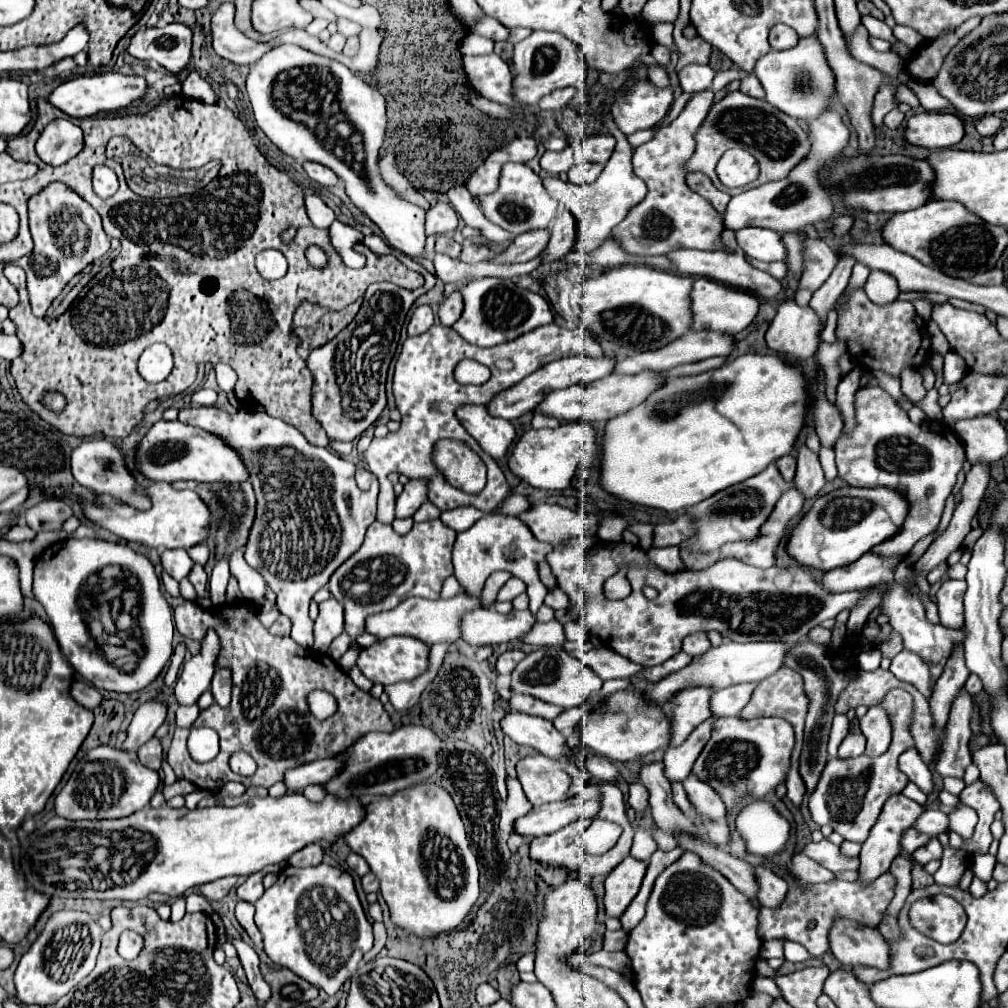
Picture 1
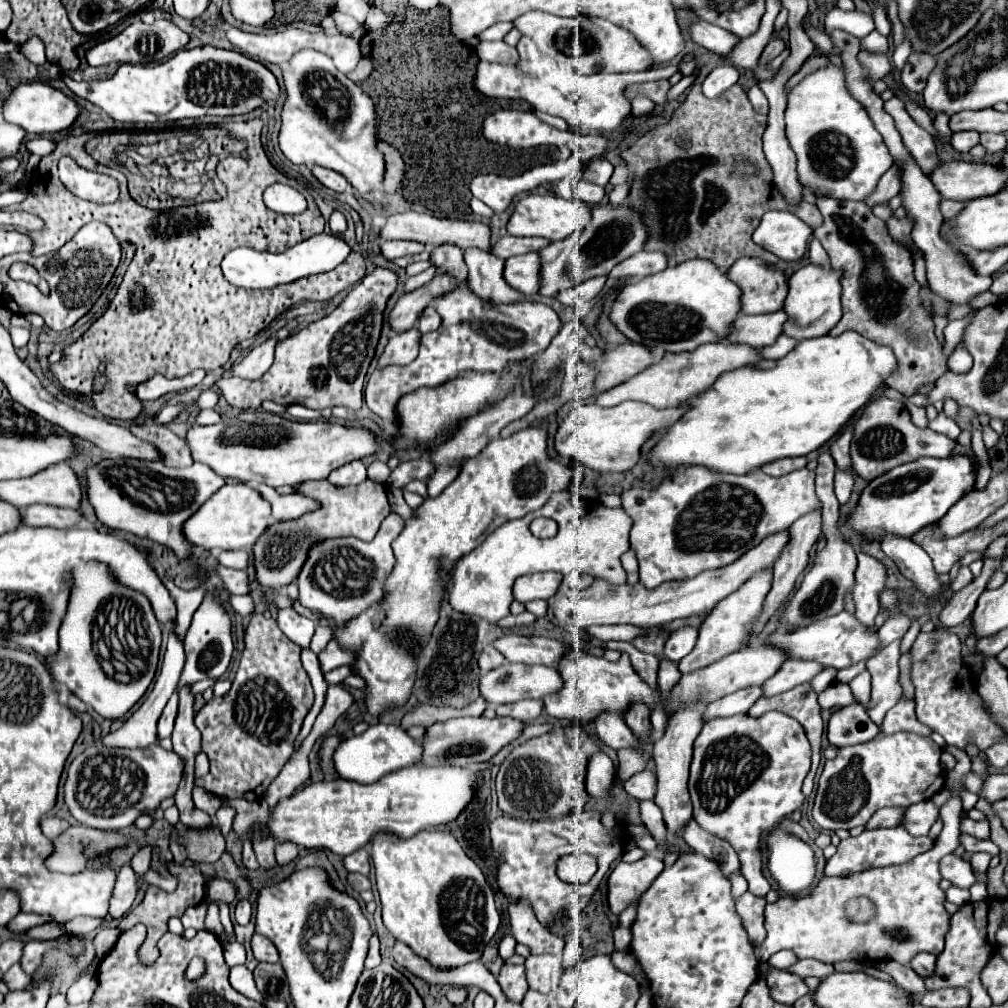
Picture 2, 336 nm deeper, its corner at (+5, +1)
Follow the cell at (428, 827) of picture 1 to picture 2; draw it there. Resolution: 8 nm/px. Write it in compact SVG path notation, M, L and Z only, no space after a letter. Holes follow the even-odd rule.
M422 831L410 839L380 833L372 841L376 887L386 929L436 969L478 961L500 925L494 893L480 867L446 831Z

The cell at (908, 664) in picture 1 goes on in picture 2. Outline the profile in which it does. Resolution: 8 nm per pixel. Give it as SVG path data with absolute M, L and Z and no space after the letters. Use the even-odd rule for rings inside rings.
M920 633L912 645L912 659L912 681L916 687L916 717L920 723L940 733L948 745L960 749L966 749L968 737L974 739L980 751L988 749L994 743L1006 741L1006 737L1002 737L1002 729L990 725L990 717L986 717L986 711L982 709L982 697L974 689L976 683L972 679L972 673L962 663L960 639L954 633Z

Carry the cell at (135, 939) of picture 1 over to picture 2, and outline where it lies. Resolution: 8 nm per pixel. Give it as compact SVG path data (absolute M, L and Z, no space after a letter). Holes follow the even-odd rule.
M170 861L170 863L166 863L166 867L168 867L170 875L178 879L176 891L166 893L166 891L162 891L160 887L148 885L146 895L144 895L144 901L142 901L138 907L134 907L118 924L118 928L122 932L131 929L137 923L144 923L144 925L148 927L148 937L146 937L146 943L144 943L144 947L142 947L142 957L144 957L144 961L150 961L150 957L152 957L154 951L156 951L158 939L168 931L168 919L170 919L170 917L182 917L182 913L184 913L188 907L194 907L194 905L198 905L198 903L202 903L202 901L206 899L206 881L204 881L204 877L202 877L202 871L200 871L196 865L188 865L188 867L186 867L186 865L176 863L176 861Z

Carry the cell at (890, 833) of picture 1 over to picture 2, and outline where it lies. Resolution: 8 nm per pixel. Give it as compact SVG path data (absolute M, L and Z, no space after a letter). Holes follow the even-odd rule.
M922 801L906 809L906 823L902 823L914 835L928 835L930 827L938 819L938 807L934 801Z

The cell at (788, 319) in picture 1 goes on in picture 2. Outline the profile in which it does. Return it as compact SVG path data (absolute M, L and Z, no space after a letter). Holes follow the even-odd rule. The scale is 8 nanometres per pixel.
M806 265L798 269L790 279L790 293L784 305L784 311L788 313L788 321L784 325L784 333L802 341L802 339L812 339L812 337L822 337L826 335L842 317L842 307L840 307L840 271L824 265Z

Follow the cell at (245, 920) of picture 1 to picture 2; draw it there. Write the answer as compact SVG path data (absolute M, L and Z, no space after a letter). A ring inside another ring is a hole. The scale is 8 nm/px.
M258 933L252 937L252 951L258 961L268 961L268 963L278 961L278 949L274 947L274 943Z

